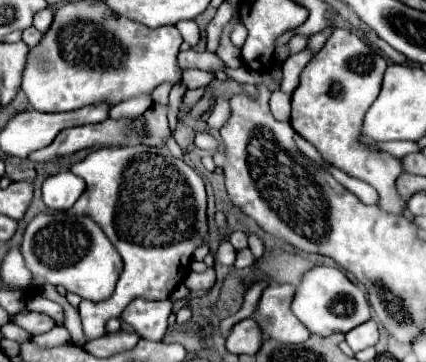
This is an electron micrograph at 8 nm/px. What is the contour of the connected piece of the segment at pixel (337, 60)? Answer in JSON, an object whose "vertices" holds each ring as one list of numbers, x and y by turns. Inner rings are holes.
{"vertices":[[335,28,325,46,301,72,301,82,291,96,293,114,289,122,295,132,311,142,327,162,349,176,371,184,379,194,378,205,383,212,401,216,405,202,395,186,397,176,403,172,401,162,387,152,373,154,363,142,359,144,363,116,379,94,385,68,385,58,369,48,361,36,345,28]]}

